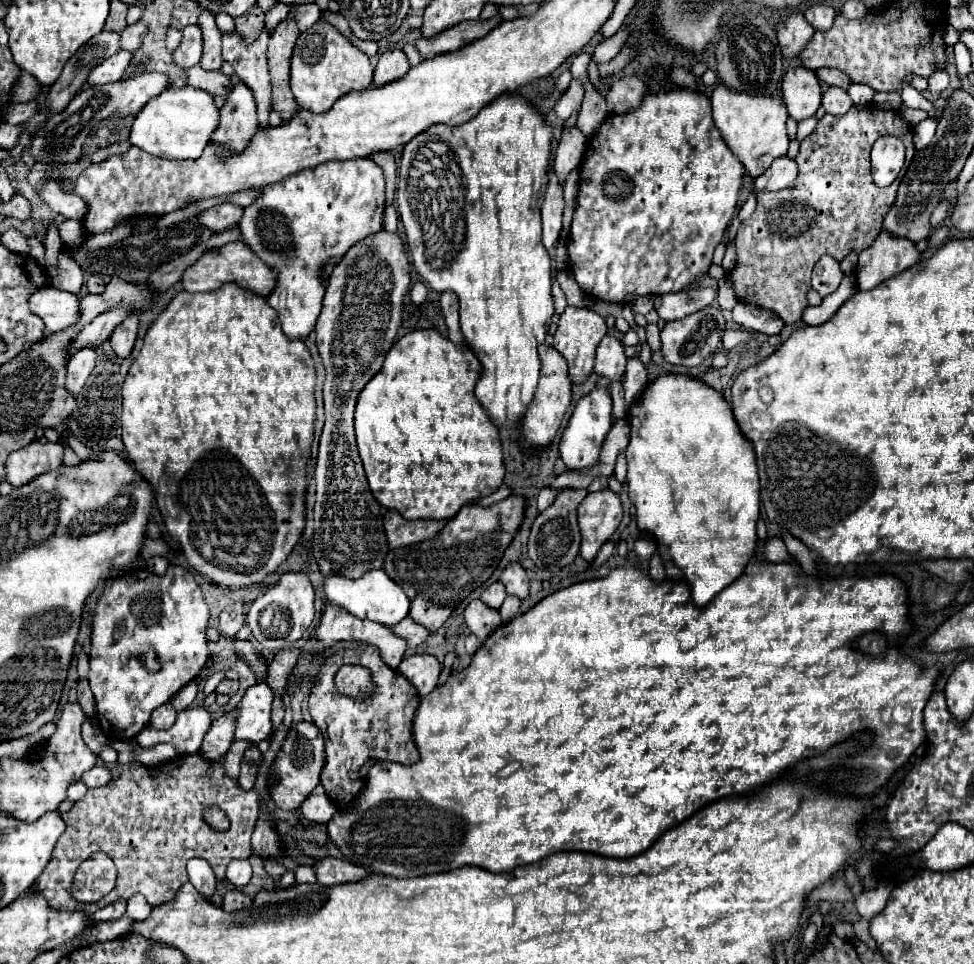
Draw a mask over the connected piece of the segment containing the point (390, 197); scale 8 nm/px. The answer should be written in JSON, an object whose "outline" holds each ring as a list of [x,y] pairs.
{"outline":[[[379,151],[369,155],[369,159],[373,159],[379,167],[382,167],[385,178],[385,203],[392,205],[394,202],[397,181],[397,166],[395,159],[386,151]]]}

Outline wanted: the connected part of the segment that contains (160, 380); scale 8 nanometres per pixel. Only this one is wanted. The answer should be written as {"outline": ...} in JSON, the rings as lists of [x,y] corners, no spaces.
{"outline":[[[235,283],[223,285],[219,291],[211,293],[187,293],[181,291],[159,319],[149,327],[145,335],[143,349],[133,361],[129,375],[123,385],[123,445],[127,459],[143,475],[147,483],[155,489],[155,501],[163,517],[165,529],[173,541],[179,543],[187,563],[211,585],[221,587],[221,591],[239,591],[251,585],[259,585],[269,573],[293,553],[301,533],[305,529],[305,493],[307,493],[307,463],[311,459],[313,429],[315,429],[315,367],[309,349],[303,341],[289,341],[277,319],[277,311],[267,303],[267,299],[239,289]]]}

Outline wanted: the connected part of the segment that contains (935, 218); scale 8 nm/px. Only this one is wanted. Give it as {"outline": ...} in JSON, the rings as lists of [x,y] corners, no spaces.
{"outline":[[[943,201],[943,203],[939,203],[939,207],[933,211],[933,215],[931,215],[931,227],[937,227],[947,215],[949,215],[949,211],[951,211],[951,203],[949,201]]]}

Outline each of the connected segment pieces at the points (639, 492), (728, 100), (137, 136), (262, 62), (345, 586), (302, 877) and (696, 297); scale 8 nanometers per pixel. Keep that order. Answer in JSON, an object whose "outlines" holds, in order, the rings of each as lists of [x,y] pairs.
{"outlines":[[[[661,375],[657,381],[649,383],[645,393],[637,403],[629,407],[629,423],[631,423],[631,443],[627,447],[627,487],[629,487],[629,499],[637,507],[637,525],[641,533],[651,533],[659,541],[659,553],[663,561],[673,561],[685,575],[691,595],[697,607],[703,607],[709,603],[719,591],[723,591],[727,585],[731,585],[745,569],[749,559],[755,553],[755,523],[759,519],[759,475],[755,467],[755,451],[751,451],[751,443],[739,435],[739,427],[735,423],[733,411],[727,405],[725,397],[711,389],[707,383],[701,383],[697,379],[691,379],[687,375]]],[[[717,83],[711,101],[713,101],[713,119],[717,129],[721,131],[723,139],[727,141],[731,151],[739,157],[739,161],[745,165],[747,173],[753,179],[763,175],[773,163],[773,159],[787,153],[789,137],[785,121],[789,115],[781,99],[765,95],[747,95],[745,91],[733,91],[723,83]]],[[[169,87],[135,117],[129,141],[141,151],[161,159],[199,159],[219,127],[219,109],[213,97],[195,87]]],[[[263,29],[259,39],[251,45],[243,43],[239,33],[223,35],[223,57],[235,67],[237,77],[251,87],[257,103],[257,121],[259,127],[269,127],[271,105],[271,81],[267,71],[267,39],[269,33]]],[[[381,569],[379,571],[369,571],[367,575],[363,575],[357,581],[349,581],[341,575],[329,575],[329,577],[325,577],[325,595],[331,603],[347,609],[355,617],[371,619],[371,621],[381,623],[385,627],[393,627],[409,615],[409,597]]],[[[299,867],[297,871],[295,871],[295,879],[297,879],[297,883],[317,883],[317,877],[315,877],[315,871],[313,871],[313,867]]],[[[689,289],[679,293],[663,293],[655,295],[655,311],[665,321],[683,319],[703,307],[707,307],[715,299],[715,289]]]]}

